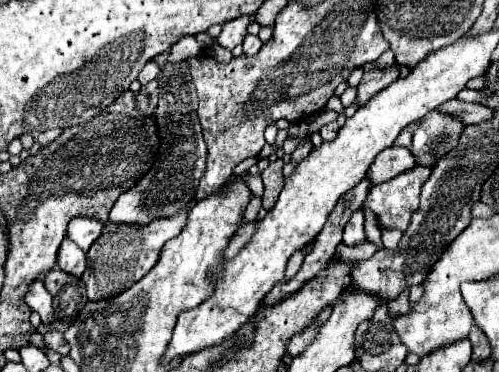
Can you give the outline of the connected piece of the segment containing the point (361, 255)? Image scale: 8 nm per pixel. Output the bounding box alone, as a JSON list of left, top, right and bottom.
[336,241,377,262]

